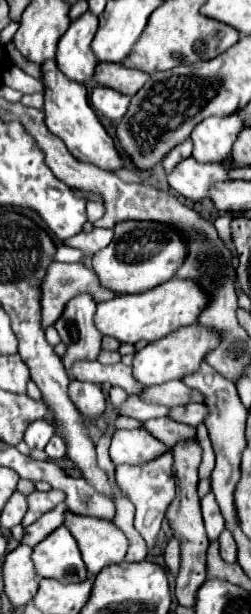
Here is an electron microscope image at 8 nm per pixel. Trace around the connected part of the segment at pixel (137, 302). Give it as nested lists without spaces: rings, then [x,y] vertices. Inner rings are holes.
[[[172,278],[140,294],[122,294],[108,302],[100,302],[96,312],[96,326],[102,334],[114,336],[120,342],[130,342],[130,344],[136,344],[138,340],[154,342],[184,324],[194,324],[196,316],[200,316],[206,302],[208,296],[200,292],[198,284],[192,284],[192,280]]]

